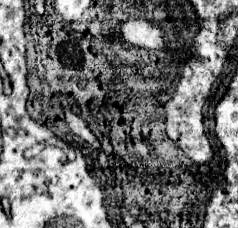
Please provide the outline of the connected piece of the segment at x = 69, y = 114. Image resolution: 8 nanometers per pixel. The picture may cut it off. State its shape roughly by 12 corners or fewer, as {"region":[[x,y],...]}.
{"region":[[66,110],[66,126],[72,134],[86,140],[94,150],[100,148],[86,122]]}

